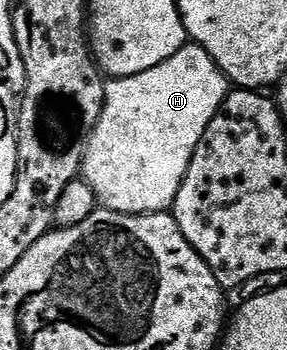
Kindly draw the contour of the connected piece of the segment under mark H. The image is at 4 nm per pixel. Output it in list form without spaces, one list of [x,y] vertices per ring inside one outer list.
[[[197,45],[182,47],[172,53],[168,61],[156,65],[156,69],[144,69],[144,73],[123,79],[110,79],[106,83],[100,119],[86,141],[84,160],[84,178],[98,196],[106,197],[109,191],[119,191],[118,199],[110,199],[107,203],[105,200],[105,210],[147,215],[149,211],[173,208],[184,173],[192,161],[192,153],[231,90],[230,80],[218,68],[216,61],[212,61],[205,49]]]

